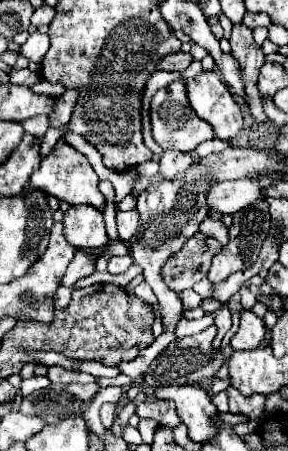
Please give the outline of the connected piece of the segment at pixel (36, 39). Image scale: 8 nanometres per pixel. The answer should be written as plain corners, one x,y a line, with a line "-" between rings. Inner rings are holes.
36,31
30,34
29,38
21,45
21,55
25,55
29,61
39,63
41,57
45,55
50,46
50,39
47,33

